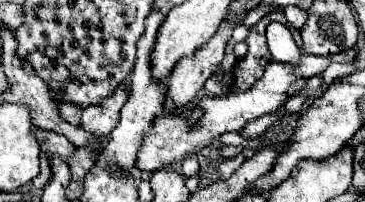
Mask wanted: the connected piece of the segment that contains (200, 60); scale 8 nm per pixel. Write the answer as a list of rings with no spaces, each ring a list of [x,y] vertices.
[[[233,20],[222,22],[217,33],[195,52],[195,56],[183,58],[175,66],[169,80],[165,82],[165,112],[171,114],[173,108],[183,108],[197,98],[197,92],[203,88],[205,80],[219,68],[225,44],[232,37],[235,26]]]

